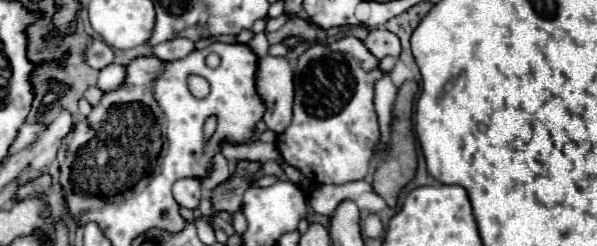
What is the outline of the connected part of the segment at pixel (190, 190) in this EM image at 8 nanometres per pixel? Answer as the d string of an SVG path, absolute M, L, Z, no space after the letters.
M180 179L180 181L176 181L174 183L174 199L182 207L186 207L190 211L198 209L200 199L202 199L202 185L200 185L200 181L198 179Z

